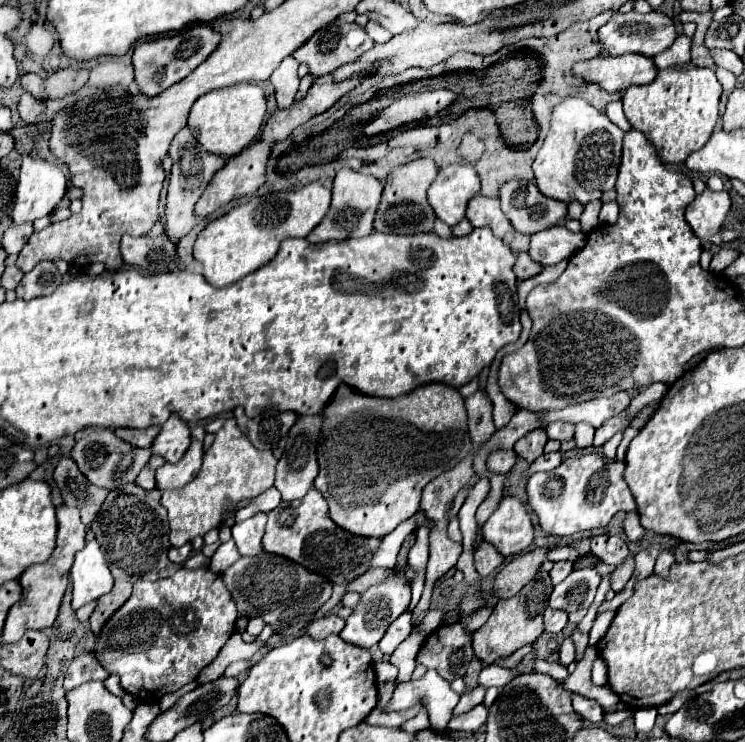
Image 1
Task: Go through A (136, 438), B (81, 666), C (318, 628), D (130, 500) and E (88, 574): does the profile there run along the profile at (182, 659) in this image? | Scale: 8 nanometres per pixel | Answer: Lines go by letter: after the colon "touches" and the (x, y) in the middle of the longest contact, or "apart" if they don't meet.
A: apart
B: touches (99, 662)
C: apart
D: touches (127, 599)
E: apart

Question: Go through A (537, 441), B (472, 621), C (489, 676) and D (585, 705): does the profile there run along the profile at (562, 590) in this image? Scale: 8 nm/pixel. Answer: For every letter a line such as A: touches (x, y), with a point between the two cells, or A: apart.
A: apart
B: apart
C: apart
D: apart

